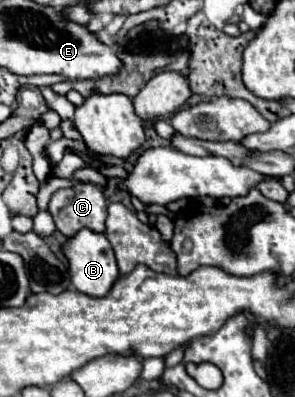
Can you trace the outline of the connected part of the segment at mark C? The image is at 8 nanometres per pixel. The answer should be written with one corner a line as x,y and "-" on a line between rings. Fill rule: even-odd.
77,182
71,188
57,190
49,200
49,214
61,234
73,236
81,228
105,230
107,202
103,192
89,182

